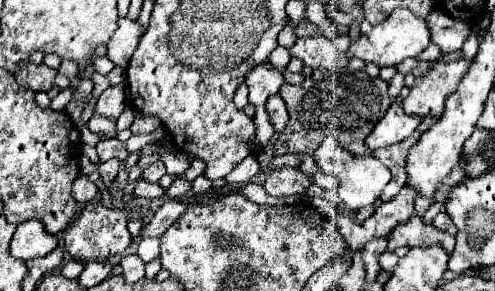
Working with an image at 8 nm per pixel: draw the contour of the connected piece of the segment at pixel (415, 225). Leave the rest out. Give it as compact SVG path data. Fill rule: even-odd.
M413 216L413 220L405 222L403 226L397 226L397 230L393 230L393 234L389 236L389 246L387 250L393 252L399 246L407 246L407 248L427 248L427 246L443 246L447 254L451 254L453 250L453 236L441 232L441 230L433 230L431 224L423 224L423 218Z

